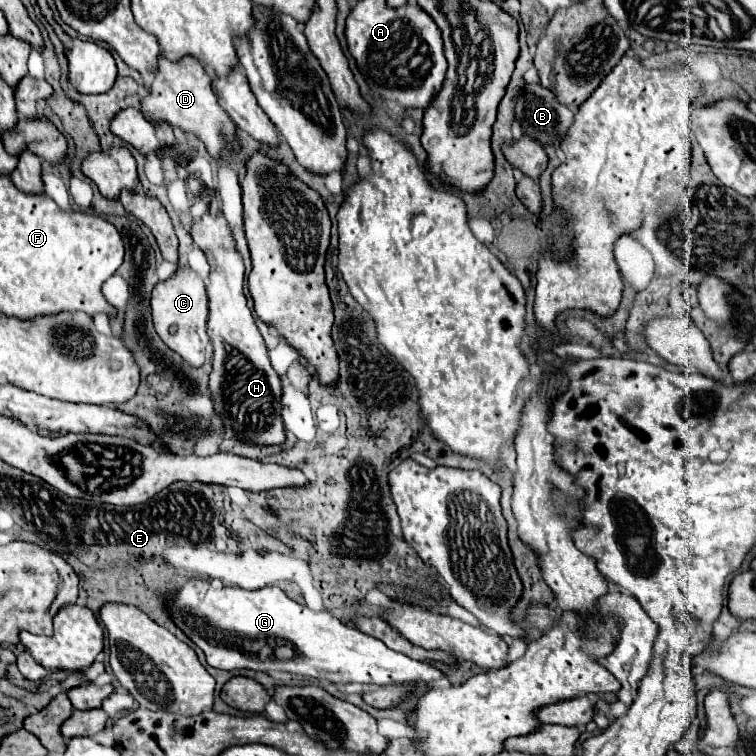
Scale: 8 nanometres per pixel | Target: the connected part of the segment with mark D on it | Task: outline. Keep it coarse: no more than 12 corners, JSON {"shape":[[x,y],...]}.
{"shape":[[160,56],[142,114],[194,134],[216,160],[242,150],[196,58]]}

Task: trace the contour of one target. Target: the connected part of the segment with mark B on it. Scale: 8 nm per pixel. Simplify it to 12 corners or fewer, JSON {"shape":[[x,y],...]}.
{"shape":[[542,84],[514,96],[514,118],[542,146],[556,146],[574,110]]}

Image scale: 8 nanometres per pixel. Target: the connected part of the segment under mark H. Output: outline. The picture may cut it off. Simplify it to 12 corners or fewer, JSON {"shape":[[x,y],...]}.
{"shape":[[226,218],[210,264],[210,396],[240,442],[286,442],[282,380],[244,296]]}

